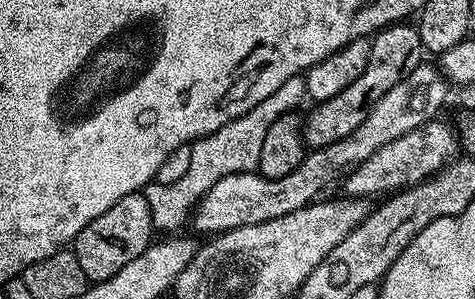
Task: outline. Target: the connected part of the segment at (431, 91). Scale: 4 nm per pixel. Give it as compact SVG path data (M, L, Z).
M423 62L408 77L390 88L382 99L378 100L374 108L370 110L370 115L354 130L350 132L343 140L338 140L335 144L330 144L326 148L309 151L302 162L287 176L279 177L278 180L270 180L268 177L262 177L259 172L248 171L246 173L236 173L223 177L210 188L210 192L197 202L196 209L192 214L192 225L200 232L205 234L224 233L227 230L233 230L236 227L246 227L250 224L264 223L266 220L277 219L278 216L288 215L290 212L297 211L298 208L307 206L309 202L317 199L320 193L328 184L337 179L339 181L346 173L356 169L374 154L383 144L396 140L398 136L404 136L414 128L423 126L428 121L433 121L439 114L438 110L443 106L447 96L449 83L442 79L439 69Z

